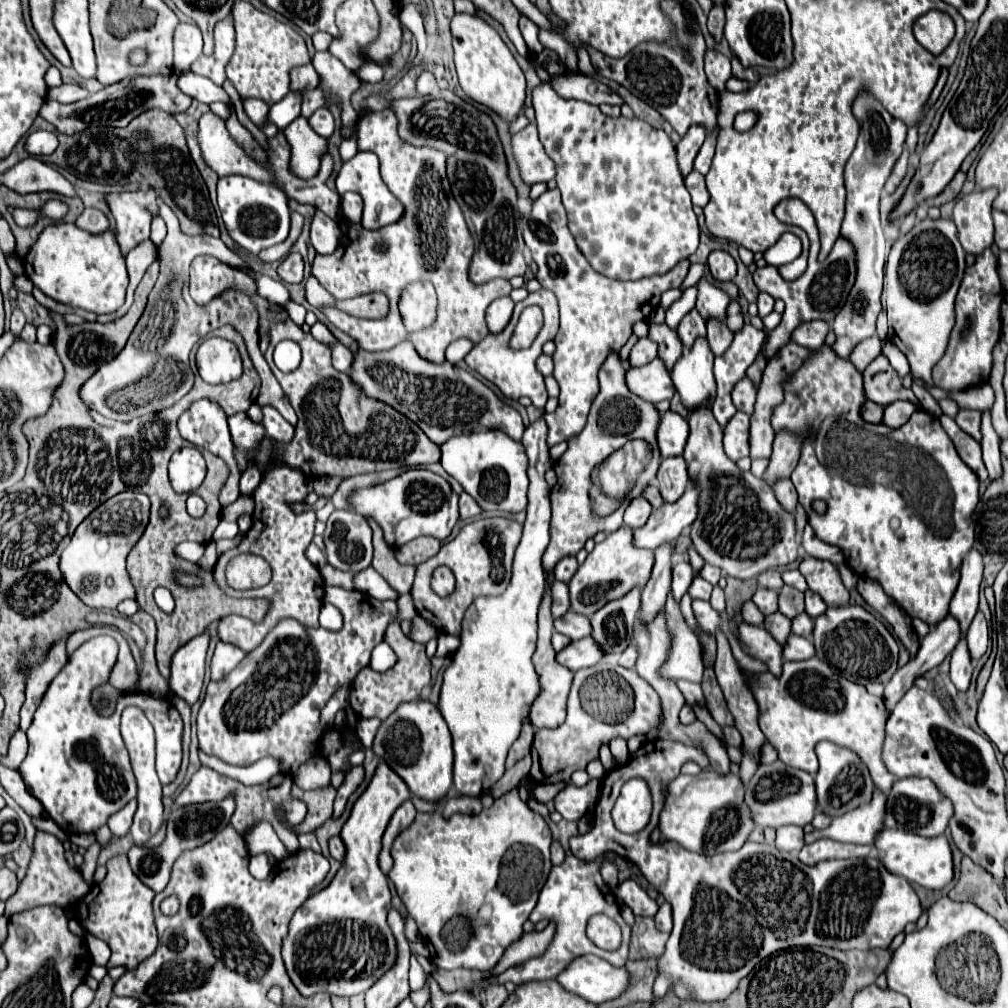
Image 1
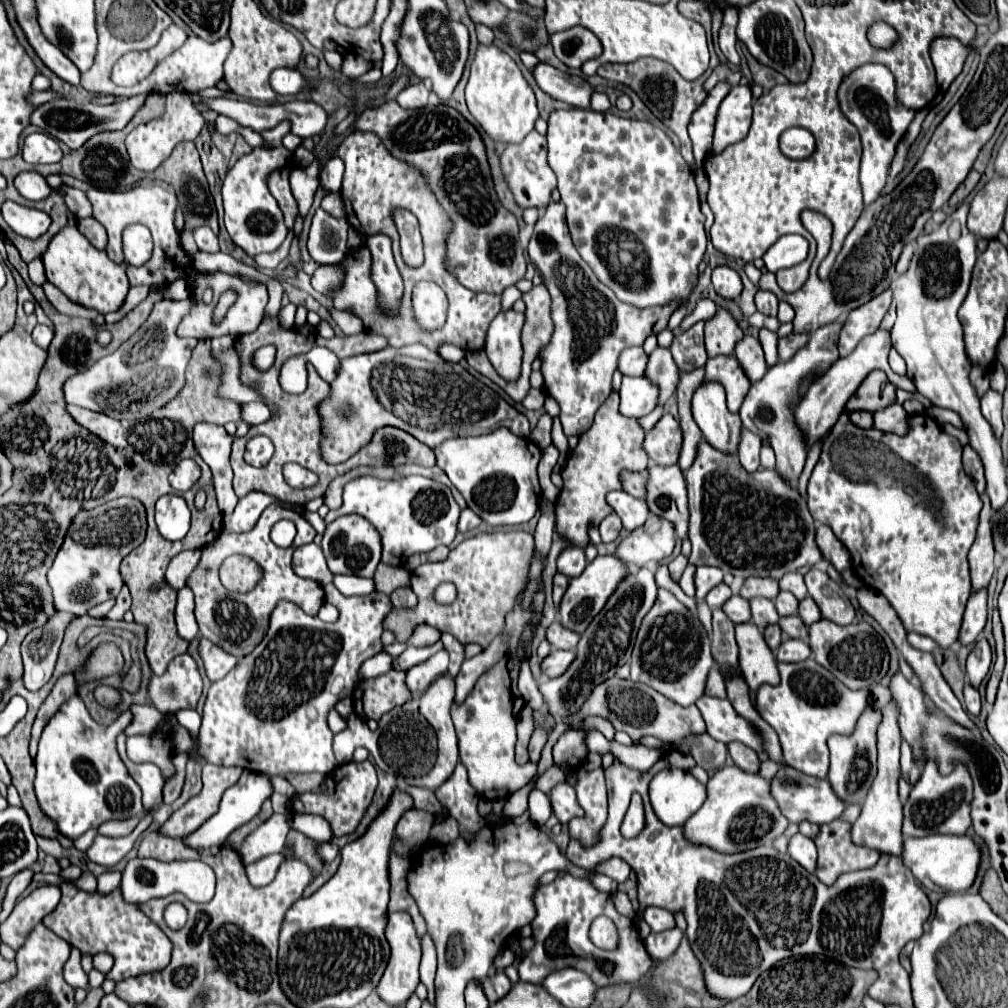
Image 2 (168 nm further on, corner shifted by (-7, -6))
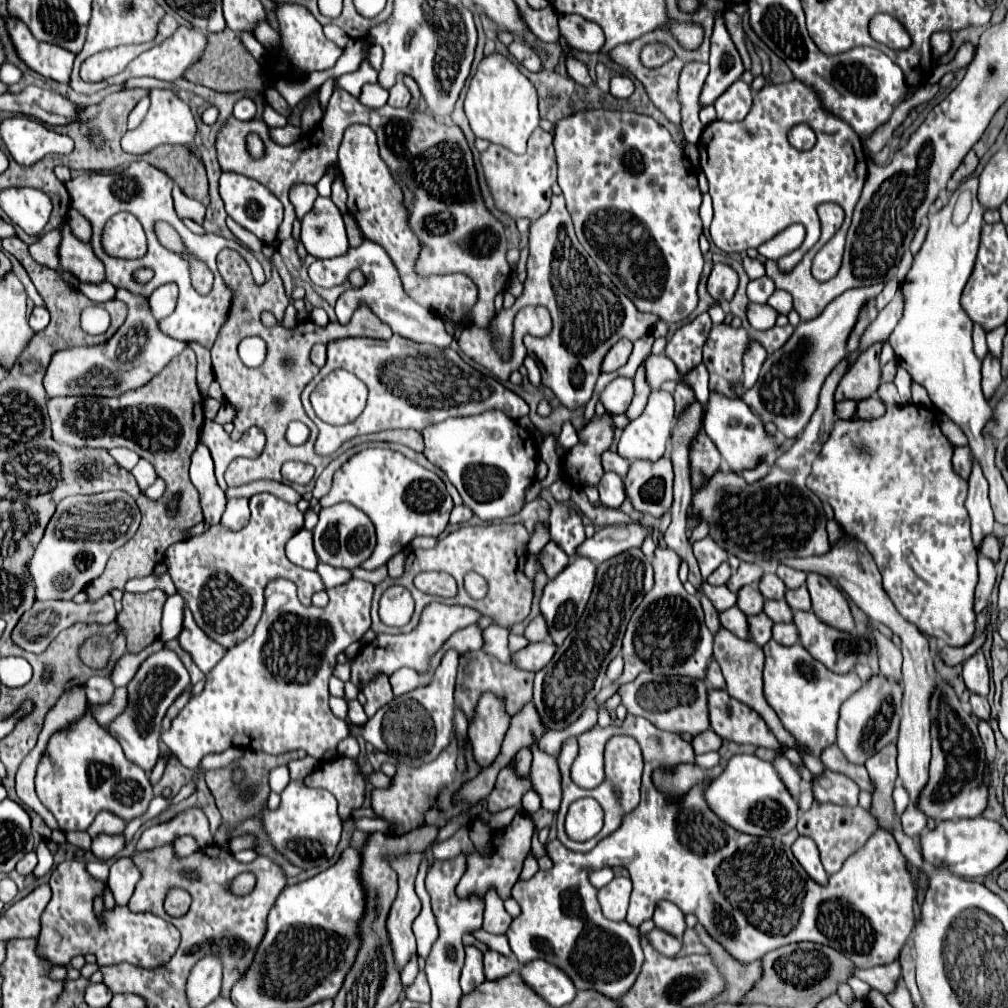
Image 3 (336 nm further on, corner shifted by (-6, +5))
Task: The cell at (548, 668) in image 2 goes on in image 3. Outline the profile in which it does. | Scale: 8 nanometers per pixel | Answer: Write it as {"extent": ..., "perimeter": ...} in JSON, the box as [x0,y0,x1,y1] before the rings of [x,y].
{"extent":[513,640,557,672],"perimeter":[[[549,640],[529,644],[527,648],[513,654],[513,664],[523,670],[529,670],[529,672],[539,672],[543,666],[547,666],[551,662],[555,650],[557,650],[555,642],[549,642]]]}

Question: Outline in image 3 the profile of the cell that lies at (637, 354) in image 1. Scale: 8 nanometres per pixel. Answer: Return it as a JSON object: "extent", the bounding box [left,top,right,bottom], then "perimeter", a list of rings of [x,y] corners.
{"extent":[603,338,633,372],"perimeter":[[[627,338],[619,340],[619,342],[607,352],[607,356],[605,356],[605,360],[603,360],[603,372],[615,372],[615,370],[619,370],[621,366],[625,366],[627,360],[629,360],[631,350],[633,350],[633,342],[631,342],[631,340],[627,340]]]}

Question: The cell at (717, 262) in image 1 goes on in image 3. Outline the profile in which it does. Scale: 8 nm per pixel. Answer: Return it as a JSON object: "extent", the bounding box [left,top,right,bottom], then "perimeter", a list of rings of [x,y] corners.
{"extent":[707,264,739,302],"perimeter":[[[715,264],[713,266],[709,282],[707,282],[707,290],[717,302],[731,300],[737,286],[739,286],[739,278],[731,266],[727,266],[727,264]]]}

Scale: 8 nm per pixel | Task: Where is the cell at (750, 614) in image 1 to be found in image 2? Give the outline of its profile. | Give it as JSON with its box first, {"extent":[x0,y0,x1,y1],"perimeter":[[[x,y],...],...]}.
{"extent":[722,595,750,623],"perimeter":[[[732,595],[724,605],[722,605],[722,611],[728,615],[730,621],[734,623],[746,623],[750,621],[750,609],[748,609],[748,601],[742,599],[740,595]]]}

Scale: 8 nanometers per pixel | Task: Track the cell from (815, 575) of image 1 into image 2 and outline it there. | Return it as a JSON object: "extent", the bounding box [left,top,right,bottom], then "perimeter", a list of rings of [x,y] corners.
{"extent":[806,569,854,625],"perimeter":[[[810,569],[806,575],[808,595],[816,601],[822,619],[828,619],[836,625],[850,625],[854,623],[854,607],[850,605],[848,597],[842,593],[840,585],[832,581],[824,571]]]}

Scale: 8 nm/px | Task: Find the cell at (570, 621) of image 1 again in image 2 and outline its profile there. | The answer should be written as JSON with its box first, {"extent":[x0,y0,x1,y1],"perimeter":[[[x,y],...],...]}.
{"extent":[546,621,578,649],"perimeter":[[[554,621],[546,629],[546,641],[552,645],[552,649],[574,649],[578,641],[578,633],[572,633],[570,629],[564,629],[558,621]]]}

